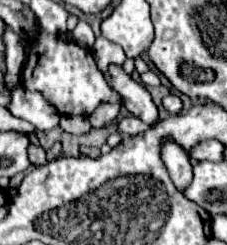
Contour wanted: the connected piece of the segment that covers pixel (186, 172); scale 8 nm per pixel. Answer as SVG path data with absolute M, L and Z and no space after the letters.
M167 141L163 145L163 151L161 151L161 157L167 165L167 171L175 183L175 187L183 193L187 189L187 185L191 183L191 177L193 177L193 171L191 171L191 163L189 163L189 155L175 143Z

